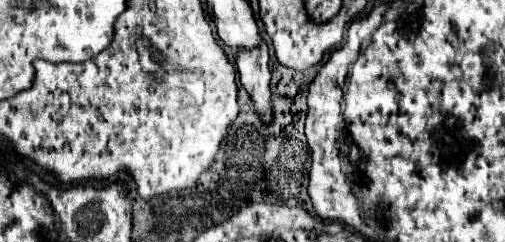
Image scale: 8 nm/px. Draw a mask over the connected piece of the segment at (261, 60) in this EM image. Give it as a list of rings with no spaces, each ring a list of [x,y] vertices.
[[[267,44],[255,50],[239,50],[237,52],[237,70],[241,86],[247,90],[255,112],[259,114],[263,124],[271,124],[273,120],[273,104],[271,104],[271,72],[269,72],[269,54]]]

